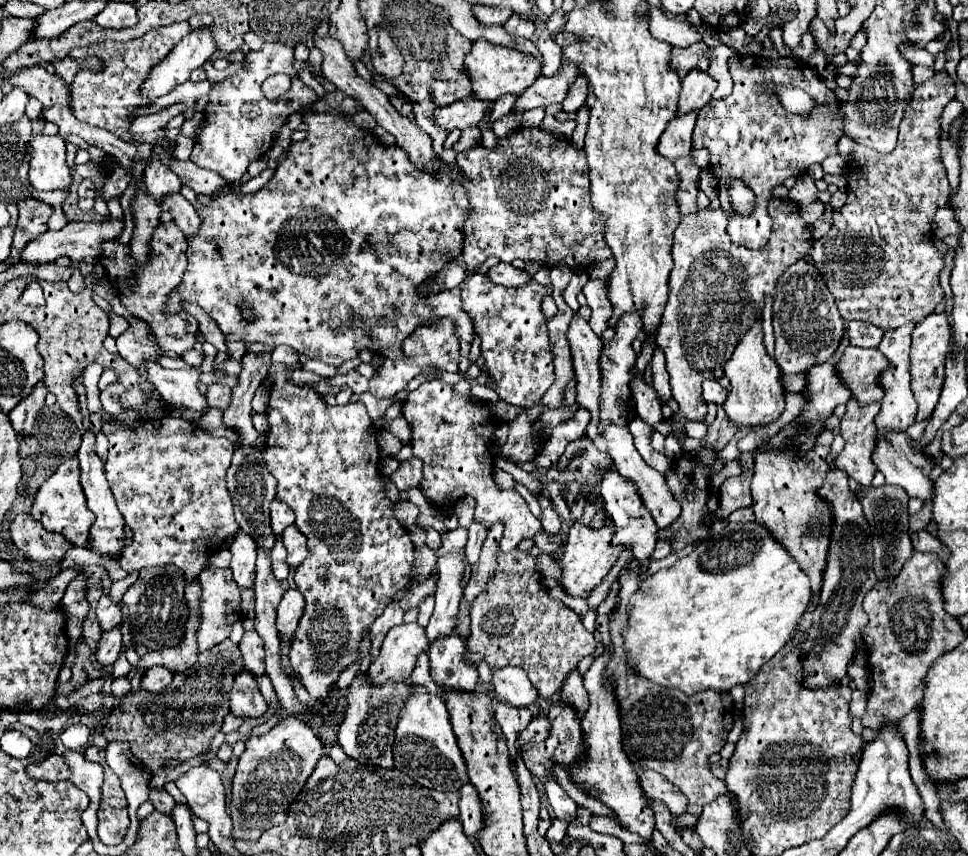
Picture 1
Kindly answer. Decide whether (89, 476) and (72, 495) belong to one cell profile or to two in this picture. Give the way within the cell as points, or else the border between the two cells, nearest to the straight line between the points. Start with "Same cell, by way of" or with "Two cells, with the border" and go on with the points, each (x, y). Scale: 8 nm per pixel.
Two cells, with the border (76, 455), (79, 462), (80, 482), (87, 500), (88, 508), (93, 512), (94, 515), (94, 521), (92, 527), (90, 528), (90, 539), (88, 546)

